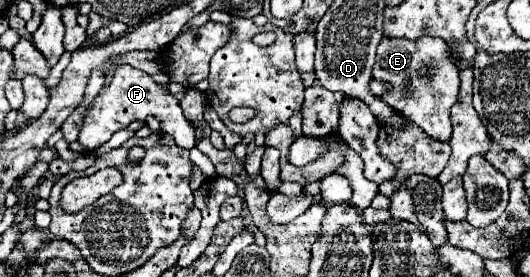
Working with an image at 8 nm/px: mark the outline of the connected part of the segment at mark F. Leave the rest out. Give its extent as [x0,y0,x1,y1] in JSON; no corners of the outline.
[77,65,195,151]

